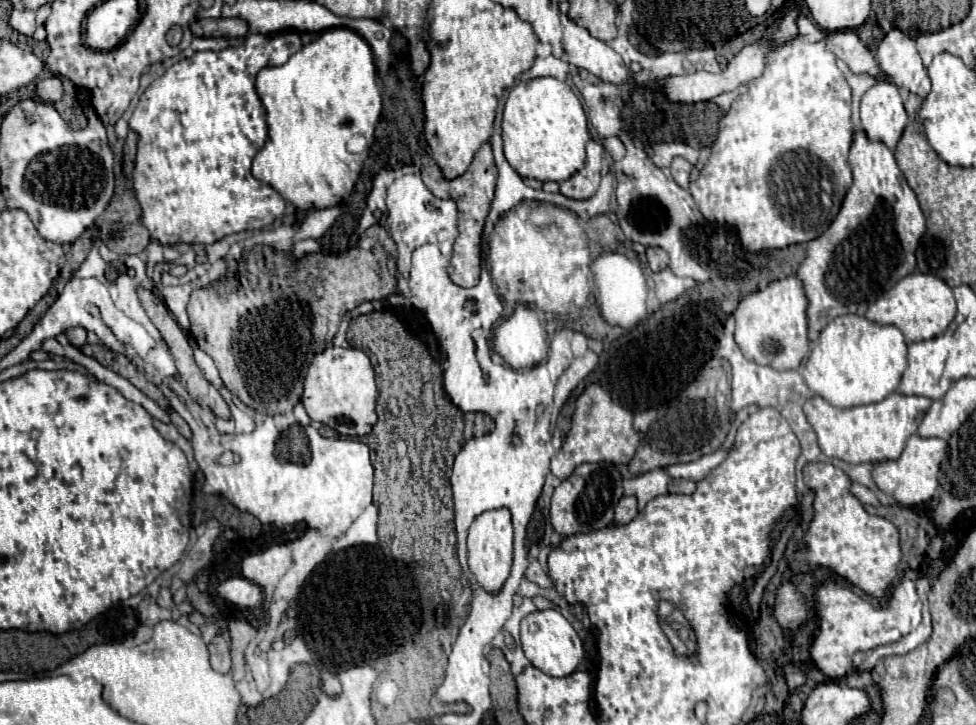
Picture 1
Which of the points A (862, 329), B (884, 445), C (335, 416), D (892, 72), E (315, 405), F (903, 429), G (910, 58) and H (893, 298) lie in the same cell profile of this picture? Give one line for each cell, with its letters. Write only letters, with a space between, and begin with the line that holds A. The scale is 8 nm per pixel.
A
B F
C E
D G
H

